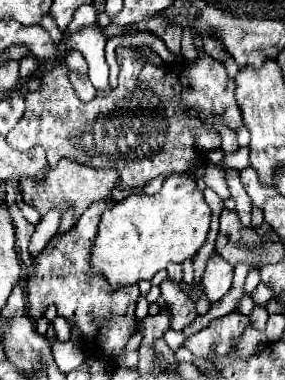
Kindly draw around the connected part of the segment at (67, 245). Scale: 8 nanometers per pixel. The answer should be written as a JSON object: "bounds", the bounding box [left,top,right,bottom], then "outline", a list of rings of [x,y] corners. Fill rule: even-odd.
{"bounds":[26,200,138,358],"outline":[[[102,200],[102,204],[90,204],[90,208],[86,208],[86,212],[82,214],[82,218],[78,218],[78,222],[64,234],[58,234],[56,238],[52,238],[46,248],[38,254],[32,256],[32,274],[28,276],[26,284],[28,284],[28,316],[38,320],[42,318],[44,310],[54,304],[58,308],[58,316],[64,316],[70,324],[76,324],[80,328],[80,332],[88,338],[98,342],[100,336],[104,336],[104,344],[96,344],[106,356],[118,358],[122,354],[122,348],[126,346],[130,334],[136,330],[136,316],[134,316],[134,308],[138,302],[138,286],[134,284],[134,288],[122,288],[122,292],[110,292],[110,284],[106,284],[106,280],[102,280],[102,276],[94,276],[94,272],[90,272],[90,248],[94,244],[94,236],[98,232],[98,222],[100,216],[106,208],[112,208],[114,200]]]}

